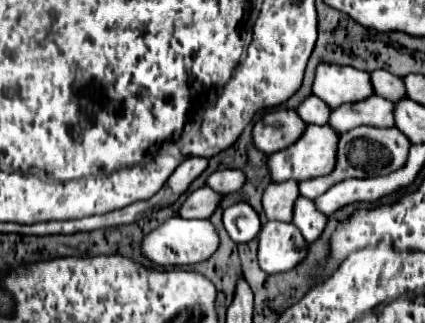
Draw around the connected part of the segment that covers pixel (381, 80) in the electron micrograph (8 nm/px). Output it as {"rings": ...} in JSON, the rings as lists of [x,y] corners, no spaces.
{"rings":[[[384,69],[372,73],[372,85],[374,85],[376,95],[380,95],[384,99],[390,99],[394,103],[406,99],[402,77],[396,77],[396,75],[392,75],[392,73],[384,71]]]}

